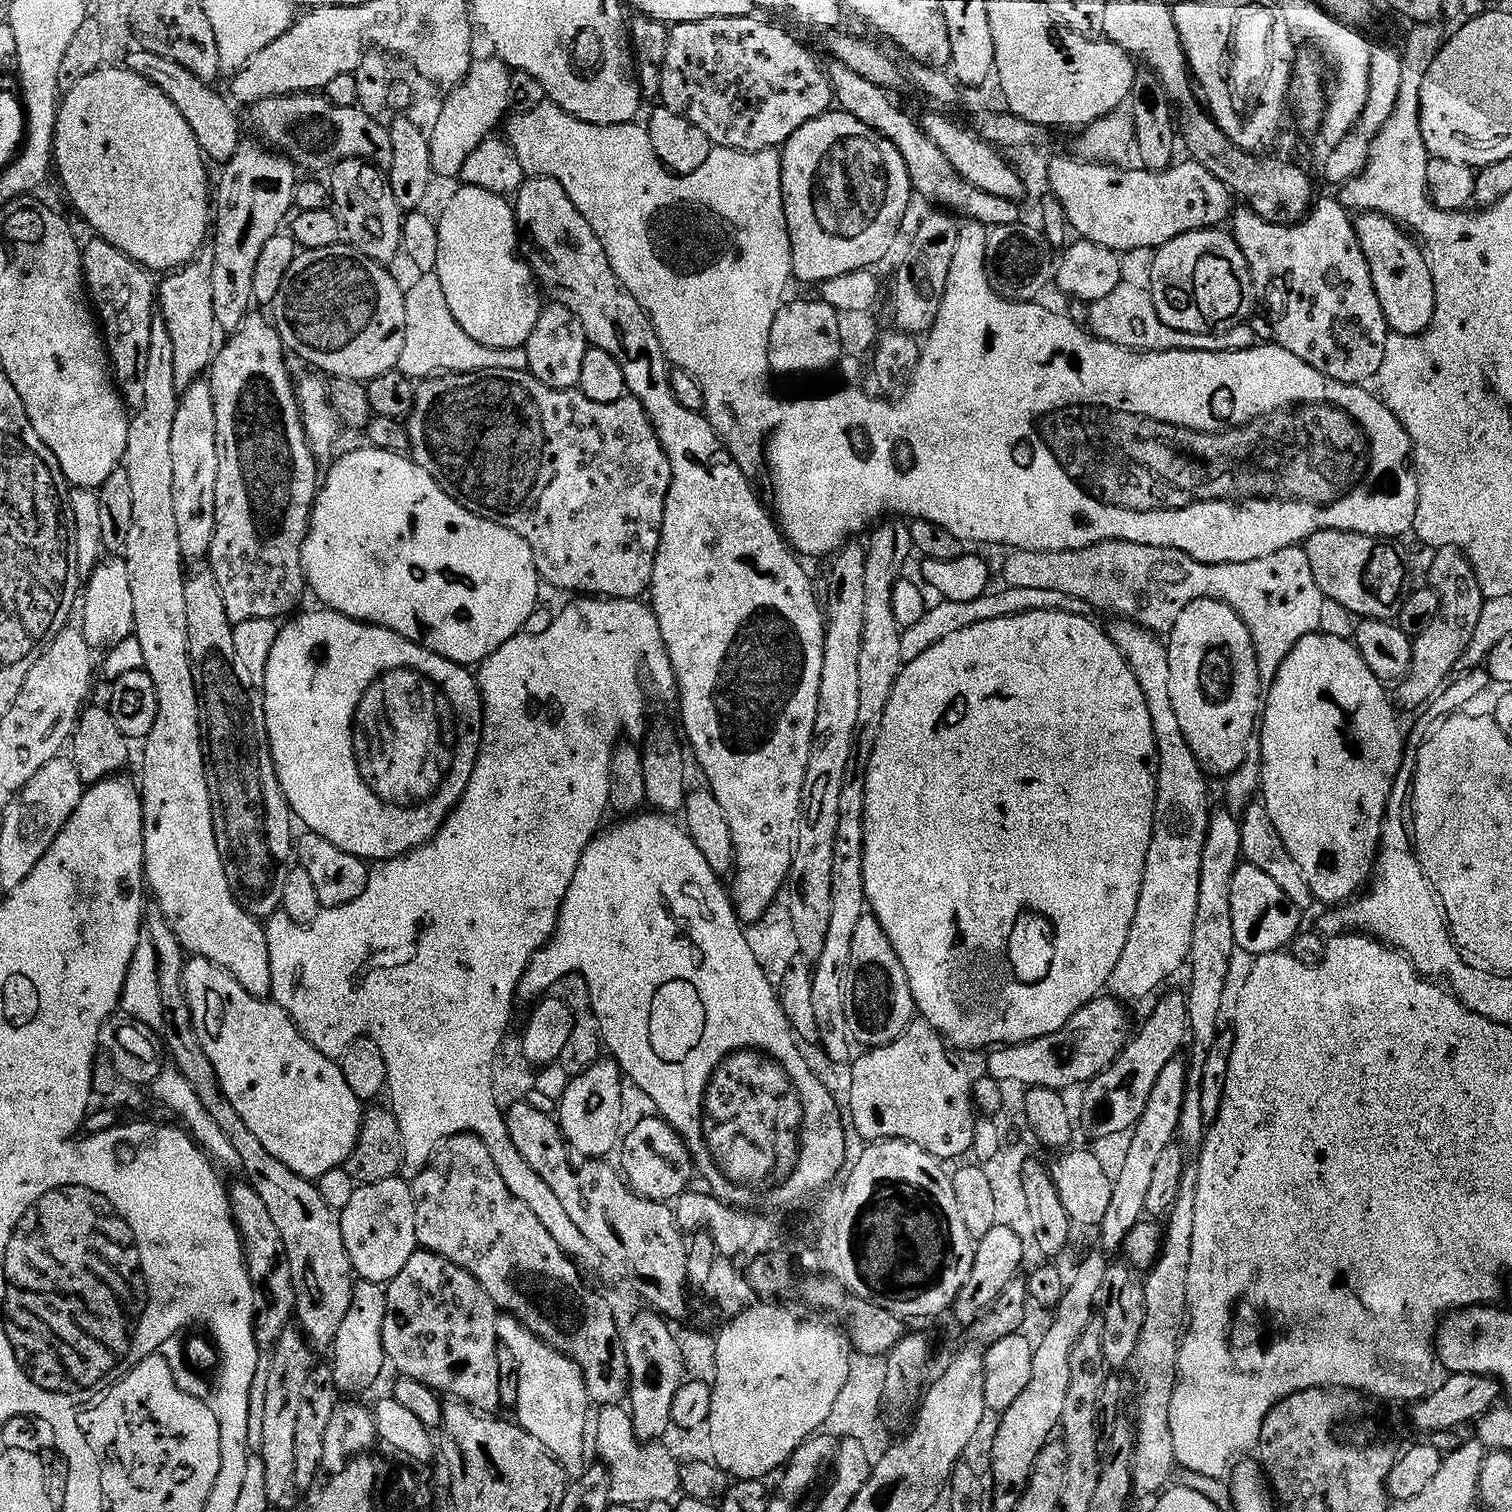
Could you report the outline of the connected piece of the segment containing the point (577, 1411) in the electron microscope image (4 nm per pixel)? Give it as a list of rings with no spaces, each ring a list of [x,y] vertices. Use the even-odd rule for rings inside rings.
[[[532,1334],[526,1336],[525,1340],[511,1345],[516,1367],[520,1370],[515,1419],[521,1428],[534,1434],[534,1438],[546,1446],[548,1453],[564,1467],[570,1478],[580,1477],[586,1469],[584,1435],[588,1432],[588,1408],[590,1409],[584,1375],[580,1367],[563,1352]]]

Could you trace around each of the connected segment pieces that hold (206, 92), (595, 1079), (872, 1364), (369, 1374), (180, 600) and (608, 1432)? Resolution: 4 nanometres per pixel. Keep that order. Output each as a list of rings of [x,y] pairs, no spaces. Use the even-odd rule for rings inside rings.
[[[143,50],[135,51],[129,54],[126,67],[134,74],[146,78],[146,82],[158,86],[158,90],[168,95],[170,102],[174,102],[174,106],[182,110],[182,118],[190,122],[190,130],[194,130],[194,136],[198,138],[198,146],[205,157],[209,161],[217,160],[217,165],[220,166],[227,164],[230,158],[234,158],[242,143],[240,120],[235,112],[237,109],[227,99],[224,101],[212,89],[215,87],[210,86],[209,81],[199,80],[194,74],[190,74],[186,66],[178,66],[178,62],[170,62],[170,58],[158,58],[158,54],[150,54]]]
[[[601,1058],[590,1070],[586,1070],[581,1076],[573,1076],[569,1082],[569,1088],[565,1096],[559,1100],[558,1123],[560,1131],[564,1133],[564,1139],[568,1141],[569,1149],[580,1158],[608,1158],[611,1152],[617,1151],[622,1140],[622,1128],[620,1123],[624,1120],[624,1084],[619,1064],[612,1058]]]
[[[853,1353],[846,1358],[847,1382],[839,1392],[838,1400],[826,1418],[823,1433],[834,1440],[846,1438],[860,1440],[870,1451],[871,1457],[879,1457],[892,1449],[893,1439],[888,1431],[884,1430],[879,1418],[882,1402],[886,1400],[886,1370],[887,1359],[879,1356],[870,1356],[864,1353]]]
[[[359,1279],[353,1285],[350,1310],[342,1320],[332,1345],[334,1362],[331,1369],[335,1376],[335,1385],[343,1395],[360,1394],[370,1389],[381,1376],[384,1366],[387,1367],[383,1338],[387,1313],[387,1291],[379,1284]]]
[[[162,318],[153,319],[150,332],[150,359],[146,365],[146,402],[141,408],[135,409],[128,426],[128,446],[124,455],[123,467],[128,469],[130,487],[134,494],[134,527],[130,530],[130,542],[126,549],[126,559],[130,570],[130,594],[134,594],[134,622],[136,631],[134,640],[140,643],[140,656],[144,659],[143,671],[154,678],[154,686],[158,694],[158,714],[154,722],[154,730],[146,737],[144,748],[144,784],[142,780],[142,795],[144,797],[144,874],[150,885],[150,892],[156,895],[165,912],[172,916],[176,923],[176,930],[183,945],[193,957],[208,960],[220,968],[226,969],[230,975],[240,981],[242,987],[250,994],[261,998],[271,997],[272,994],[272,970],[270,950],[268,949],[268,934],[265,925],[257,917],[241,906],[236,895],[232,893],[230,882],[226,878],[226,866],[222,862],[222,854],[218,850],[218,838],[214,830],[214,814],[212,813],[212,799],[208,789],[208,766],[204,758],[204,734],[202,731],[202,709],[200,707],[200,690],[198,687],[198,673],[192,668],[192,655],[190,654],[190,638],[188,637],[188,622],[186,620],[186,561],[182,554],[182,546],[178,542],[178,518],[174,514],[174,457],[172,448],[172,433],[174,431],[174,414],[178,414],[181,389],[174,382],[174,341],[170,338],[170,330],[166,328],[166,322]]]
[[[604,1406],[599,1409],[596,1416],[596,1448],[600,1451],[599,1458],[612,1476],[612,1499],[613,1505],[631,1504],[643,1506],[646,1504],[663,1504],[672,1502],[681,1495],[680,1491],[680,1470],[681,1461],[672,1457],[672,1452],[660,1442],[645,1442],[636,1435],[632,1425],[632,1417],[629,1409],[624,1406]]]

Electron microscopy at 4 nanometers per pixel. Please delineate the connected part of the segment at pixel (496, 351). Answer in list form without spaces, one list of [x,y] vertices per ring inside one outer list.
[[[435,272],[419,277],[420,281],[406,292],[406,346],[402,346],[402,358],[398,358],[396,368],[414,382],[427,380],[441,374],[457,372],[501,372],[514,370],[528,371],[528,349],[491,348],[482,346],[458,326],[458,318],[450,314],[446,306],[446,294],[442,282],[438,282]]]

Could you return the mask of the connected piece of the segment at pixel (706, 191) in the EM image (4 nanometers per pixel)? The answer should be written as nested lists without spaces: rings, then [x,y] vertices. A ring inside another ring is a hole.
[[[543,102],[537,108],[509,119],[506,139],[508,145],[518,154],[518,162],[522,162],[522,170],[532,178],[545,176],[557,180],[566,190],[570,202],[578,206],[582,218],[590,222],[590,230],[598,234],[598,242],[602,242],[602,250],[606,250],[606,258],[610,258],[610,266],[614,266],[614,274],[626,286],[626,290],[642,306],[644,313],[650,318],[654,330],[658,334],[658,342],[662,346],[664,356],[672,368],[686,370],[702,386],[704,395],[704,412],[714,430],[728,447],[728,453],[734,458],[742,471],[752,474],[755,468],[764,468],[766,464],[766,445],[771,441],[772,433],[780,425],[782,404],[772,393],[774,373],[770,366],[770,330],[774,326],[774,318],[785,303],[784,295],[788,292],[788,283],[793,283],[792,247],[788,241],[788,223],[784,213],[783,159],[776,150],[766,152],[739,152],[729,148],[713,147],[710,158],[694,174],[678,176],[668,171],[654,150],[654,142],[650,142],[650,134],[643,123],[615,124],[614,126],[598,126],[590,122],[582,122],[577,116],[566,114],[558,105]]]

